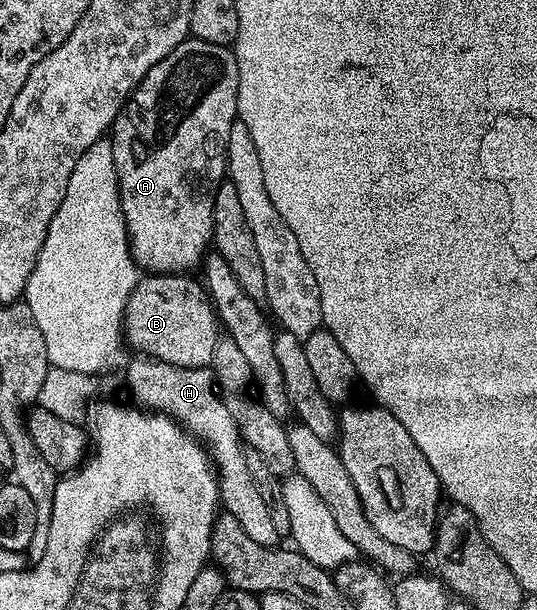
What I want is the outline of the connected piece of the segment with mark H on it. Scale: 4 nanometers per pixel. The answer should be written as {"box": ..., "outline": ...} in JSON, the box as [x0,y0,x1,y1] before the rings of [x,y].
{"box":[125,356,281,546],"outline":[[[150,356],[132,357],[125,367],[125,373],[127,386],[136,398],[134,401],[142,409],[174,418],[184,430],[194,434],[205,444],[217,471],[219,494],[226,513],[233,515],[237,524],[241,524],[241,528],[245,528],[246,534],[257,540],[257,544],[279,546],[281,532],[271,515],[272,507],[267,506],[254,476],[251,475],[251,466],[247,463],[248,451],[240,439],[239,426],[227,403],[217,393],[214,373],[206,366],[185,368]]]}

